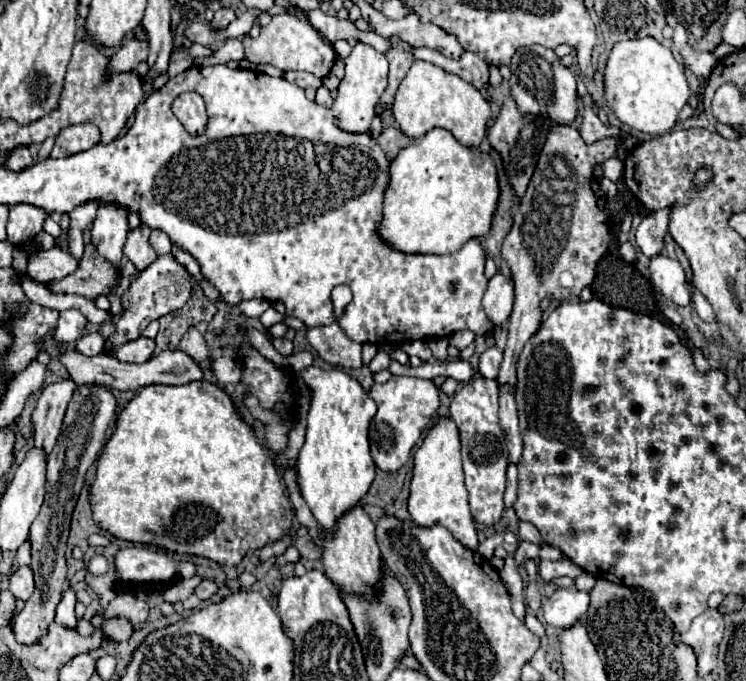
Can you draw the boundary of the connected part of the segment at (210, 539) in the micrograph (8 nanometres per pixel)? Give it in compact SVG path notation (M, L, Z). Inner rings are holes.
M198 380L198 382L190 382L184 386L166 386L166 384L150 384L138 390L140 394L136 394L126 408L122 408L122 412L116 418L116 428L112 432L112 436L106 440L100 458L98 458L98 468L96 468L96 476L94 476L94 490L90 490L90 506L92 506L92 520L102 528L108 530L110 534L114 534L120 540L126 542L140 542L140 544L152 544L158 548L164 548L168 552L176 552L176 554L192 554L192 556L204 556L210 558L222 566L236 566L242 562L242 558L246 556L248 550L260 550L262 546L276 542L278 538L284 536L284 532L292 526L292 518L294 518L294 510L290 506L290 500L286 496L282 478L272 462L272 458L268 456L266 448L258 442L258 438L254 436L252 428L238 416L234 402L230 400L230 396L210 384L208 380Z

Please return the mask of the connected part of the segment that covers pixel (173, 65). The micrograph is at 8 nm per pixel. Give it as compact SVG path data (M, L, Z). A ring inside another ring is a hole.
M178 52L178 54L174 54L174 56L170 58L170 66L168 66L168 76L170 76L170 78L174 78L176 74L184 72L184 70L186 70L186 68L190 68L190 66L192 66L192 60L188 60L188 58L186 58L186 54Z

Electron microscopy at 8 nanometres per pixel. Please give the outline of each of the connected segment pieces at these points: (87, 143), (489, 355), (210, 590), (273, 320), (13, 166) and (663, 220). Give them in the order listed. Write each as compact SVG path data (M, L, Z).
M78 124L64 128L52 148L52 158L66 158L100 144L100 130L94 124Z
M486 348L480 356L478 372L484 378L496 378L500 364L502 364L502 350L500 348Z
M202 580L202 582L196 586L194 594L196 594L200 600L208 600L216 590L218 590L218 586L216 586L212 580Z
M269 308L268 310L266 310L266 312L264 312L264 314L262 314L262 316L260 317L260 321L264 328L268 329L270 326L281 322L284 317L284 315L281 315L275 309Z
M20 146L14 152L10 152L8 162L6 162L8 170L24 170L24 168L28 168L32 164L34 164L34 160L32 160L32 156L30 156L26 146Z
M660 208L654 214L648 214L642 218L640 226L636 230L636 244L647 257L655 257L664 250L664 236L668 234L668 222L670 222L672 208Z

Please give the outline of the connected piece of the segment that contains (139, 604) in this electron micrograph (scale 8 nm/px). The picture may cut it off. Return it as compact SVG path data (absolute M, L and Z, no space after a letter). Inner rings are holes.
M118 594L104 610L104 618L124 618L134 630L140 630L148 618L148 604L134 594Z

